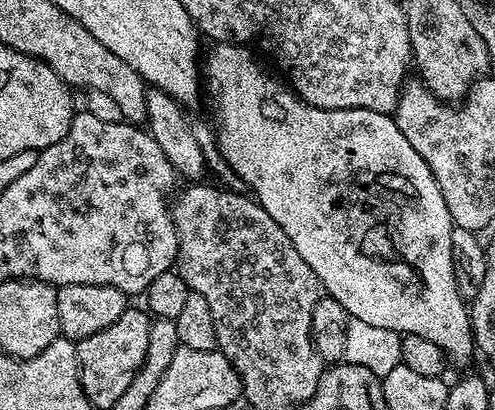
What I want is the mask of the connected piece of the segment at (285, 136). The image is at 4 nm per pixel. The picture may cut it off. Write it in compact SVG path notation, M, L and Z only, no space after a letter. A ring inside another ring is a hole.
M218 43L214 50L204 57L204 81L214 88L214 101L218 104L218 149L230 169L247 185L245 188L256 198L258 204L280 223L284 235L292 239L292 247L300 251L304 263L312 267L318 277L318 284L336 303L344 307L351 319L368 323L369 326L387 328L401 335L424 335L424 339L436 343L440 351L446 353L447 362L466 365L470 356L475 356L474 332L470 326L470 310L468 302L460 295L456 287L456 275L452 263L452 231L454 220L448 215L448 203L444 203L444 195L440 195L440 187L428 171L428 163L420 159L420 154L412 148L412 143L404 139L400 127L396 127L393 116L388 113L377 113L367 109L321 109L312 107L302 100L285 80L273 77L260 62L257 61L255 50L245 45L227 45Z

